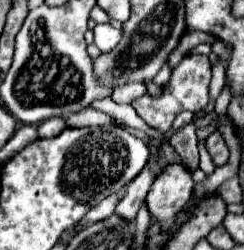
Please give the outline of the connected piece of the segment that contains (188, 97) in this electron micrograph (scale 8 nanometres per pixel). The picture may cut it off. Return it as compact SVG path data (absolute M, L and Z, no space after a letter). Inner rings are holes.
M188 54L178 68L172 70L170 82L164 86L164 96L160 98L152 98L150 94L144 94L142 98L138 98L132 106L138 112L138 116L152 128L166 132L164 128L170 128L176 114L182 110L189 110L194 114L202 112L208 104L208 84L210 84L210 60L208 56L196 56L196 54Z

